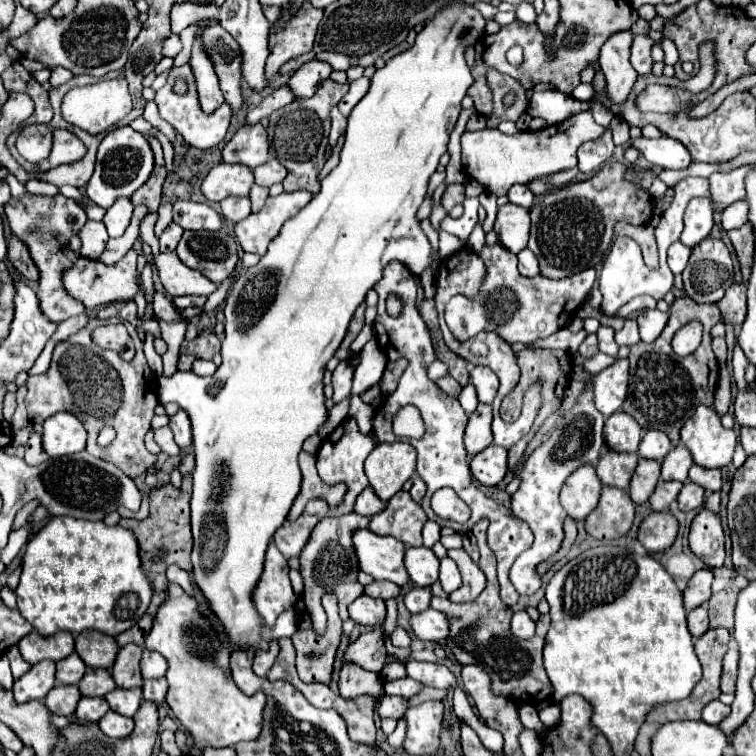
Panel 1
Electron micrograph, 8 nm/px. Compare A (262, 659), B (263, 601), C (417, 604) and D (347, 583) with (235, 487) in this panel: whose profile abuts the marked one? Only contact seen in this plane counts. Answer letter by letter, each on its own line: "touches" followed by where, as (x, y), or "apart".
A: touches (266, 646)
B: touches (255, 586)
C: apart
D: touches (296, 618)

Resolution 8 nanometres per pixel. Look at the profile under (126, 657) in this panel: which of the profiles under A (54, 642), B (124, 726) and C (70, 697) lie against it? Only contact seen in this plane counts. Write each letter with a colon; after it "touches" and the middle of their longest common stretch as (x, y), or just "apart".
A: apart
B: apart
C: apart

